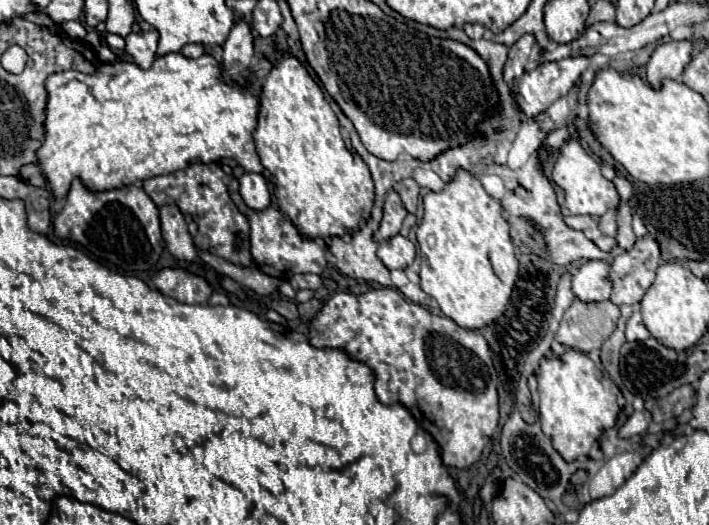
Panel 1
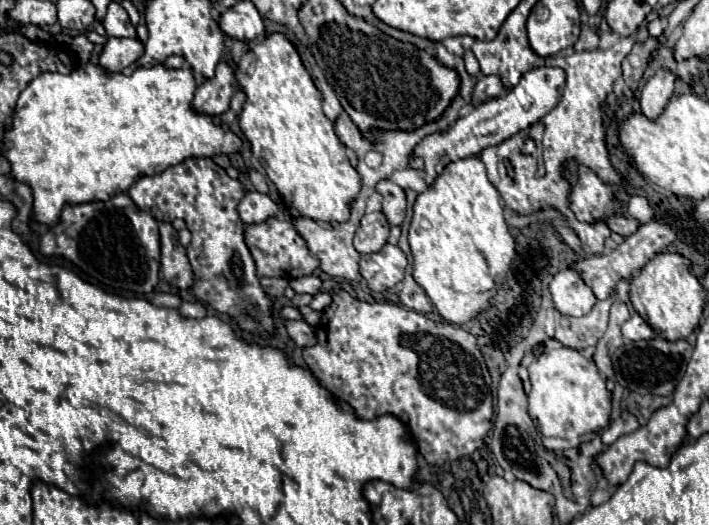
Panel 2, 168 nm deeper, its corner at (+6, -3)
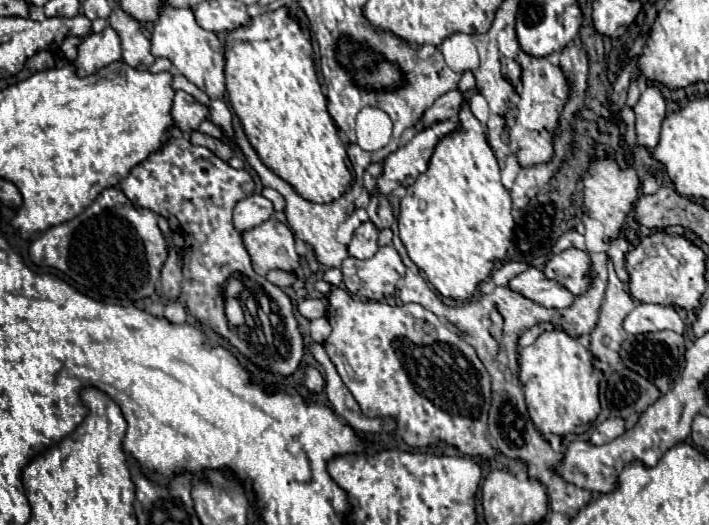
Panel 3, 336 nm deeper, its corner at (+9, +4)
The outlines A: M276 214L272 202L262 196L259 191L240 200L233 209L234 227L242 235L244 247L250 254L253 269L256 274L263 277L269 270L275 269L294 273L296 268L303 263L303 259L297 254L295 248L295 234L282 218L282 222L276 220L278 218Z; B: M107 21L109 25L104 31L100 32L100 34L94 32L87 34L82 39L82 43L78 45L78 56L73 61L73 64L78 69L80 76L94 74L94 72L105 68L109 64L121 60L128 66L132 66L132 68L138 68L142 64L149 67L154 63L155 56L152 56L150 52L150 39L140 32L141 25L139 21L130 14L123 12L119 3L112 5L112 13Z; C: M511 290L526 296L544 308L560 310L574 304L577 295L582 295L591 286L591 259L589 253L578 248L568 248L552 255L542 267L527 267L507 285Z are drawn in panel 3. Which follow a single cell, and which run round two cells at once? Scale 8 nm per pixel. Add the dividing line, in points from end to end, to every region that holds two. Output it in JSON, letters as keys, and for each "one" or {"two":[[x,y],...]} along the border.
{"A":{"two":[[275,216],[273,215],[241,233]]},"B":{"two":[[108,25],[119,37],[122,59]]},"C":{"two":[[542,268],[549,277],[577,294]]}}

